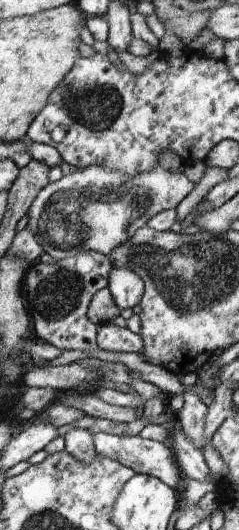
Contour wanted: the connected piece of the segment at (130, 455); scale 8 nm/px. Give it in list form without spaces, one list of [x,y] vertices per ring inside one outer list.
[[[100,432],[94,434],[93,438],[98,455],[120,462],[120,464],[135,470],[136,473],[148,474],[159,478],[168,486],[180,486],[181,479],[184,476],[180,472],[180,468],[178,468],[176,456],[174,456],[170,445],[160,441],[145,439],[140,435],[123,437]]]

